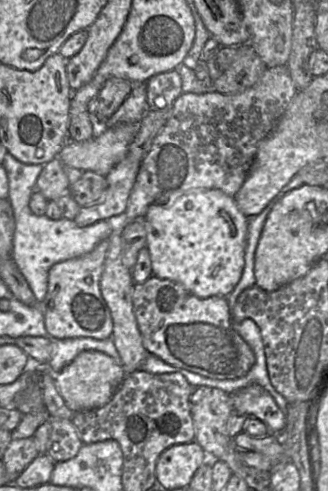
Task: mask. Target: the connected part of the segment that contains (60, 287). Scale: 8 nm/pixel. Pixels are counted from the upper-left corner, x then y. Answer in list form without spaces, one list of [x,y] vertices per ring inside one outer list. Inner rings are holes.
[[[103,240],[89,253],[54,264],[48,273],[48,287],[42,304],[48,337],[65,339],[90,337],[97,340],[112,338],[113,321],[110,309],[100,291],[108,240]]]

